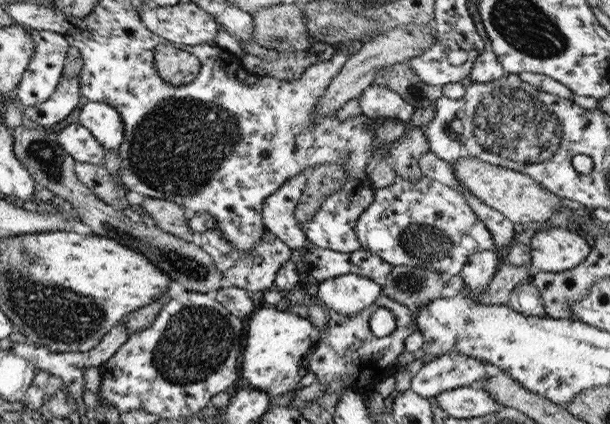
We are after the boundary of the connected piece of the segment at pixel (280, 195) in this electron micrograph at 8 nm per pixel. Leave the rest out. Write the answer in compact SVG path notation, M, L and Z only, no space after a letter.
M311 168L304 169L285 181L275 193L265 199L261 206L262 221L266 229L295 250L309 242L302 224L298 223L294 217L294 212L312 170Z

